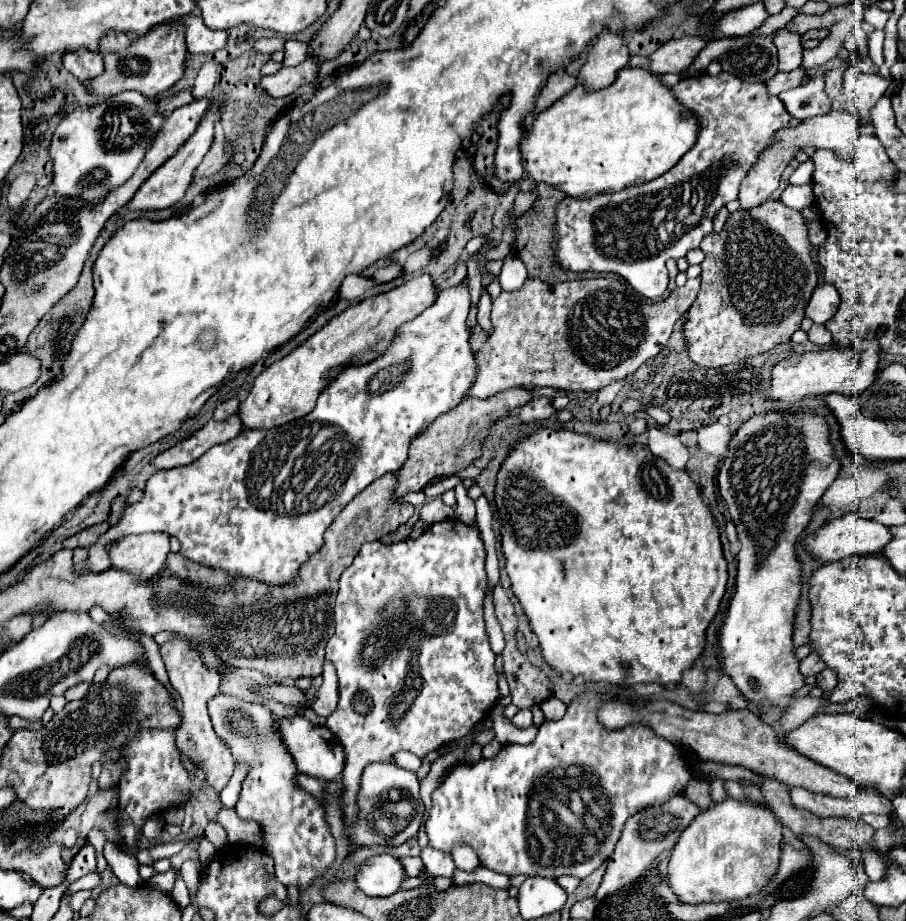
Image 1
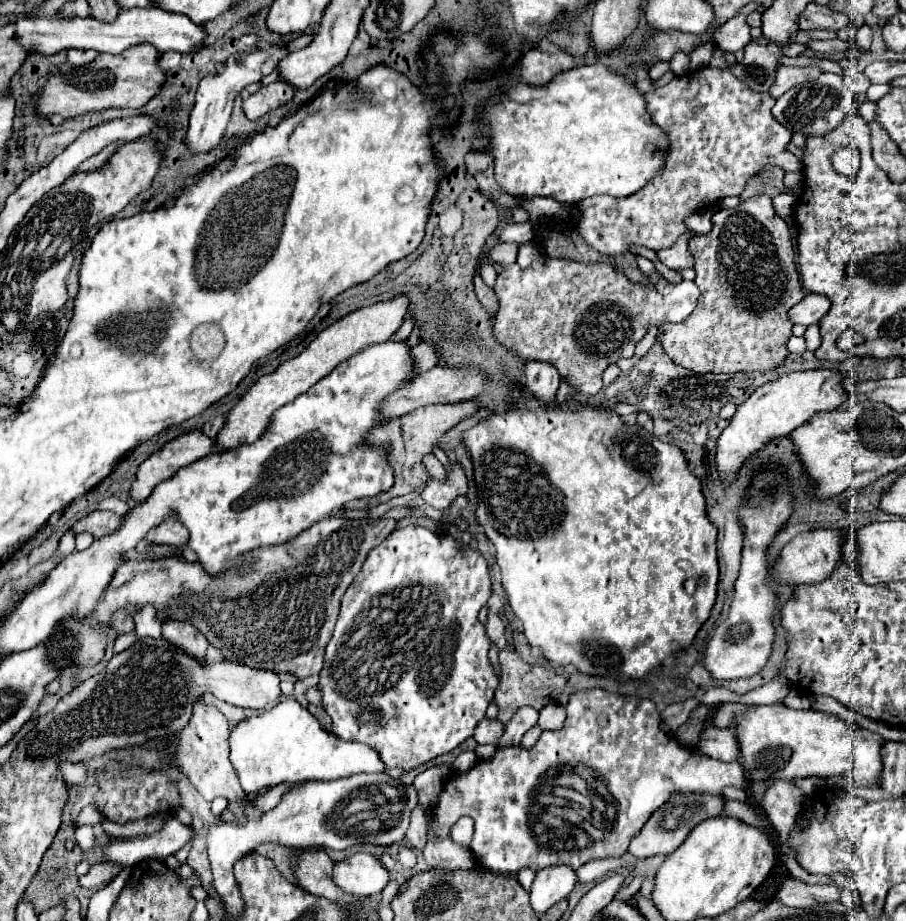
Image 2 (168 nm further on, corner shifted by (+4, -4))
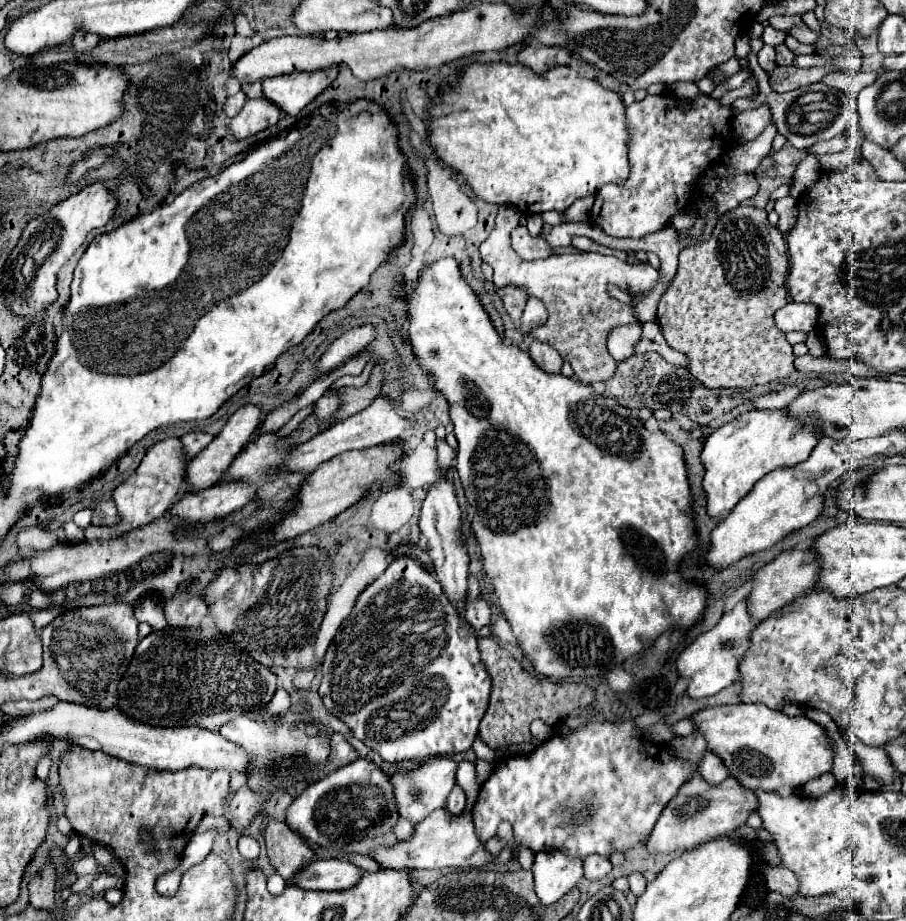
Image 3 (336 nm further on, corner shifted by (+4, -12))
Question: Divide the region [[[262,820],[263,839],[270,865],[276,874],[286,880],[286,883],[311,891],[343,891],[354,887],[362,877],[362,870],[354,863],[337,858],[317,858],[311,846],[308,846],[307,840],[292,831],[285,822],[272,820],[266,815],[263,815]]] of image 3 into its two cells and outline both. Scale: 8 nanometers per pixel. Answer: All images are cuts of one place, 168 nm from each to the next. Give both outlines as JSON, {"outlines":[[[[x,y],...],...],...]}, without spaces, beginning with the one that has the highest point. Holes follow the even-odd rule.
{"outlines":[[[[263,815],[263,839],[267,856],[275,873],[290,883],[295,873],[317,859],[307,840],[292,831],[283,821],[272,820]]],[[[317,858],[292,877],[291,884],[311,891],[343,891],[350,889],[362,877],[354,863],[337,858]]]]}

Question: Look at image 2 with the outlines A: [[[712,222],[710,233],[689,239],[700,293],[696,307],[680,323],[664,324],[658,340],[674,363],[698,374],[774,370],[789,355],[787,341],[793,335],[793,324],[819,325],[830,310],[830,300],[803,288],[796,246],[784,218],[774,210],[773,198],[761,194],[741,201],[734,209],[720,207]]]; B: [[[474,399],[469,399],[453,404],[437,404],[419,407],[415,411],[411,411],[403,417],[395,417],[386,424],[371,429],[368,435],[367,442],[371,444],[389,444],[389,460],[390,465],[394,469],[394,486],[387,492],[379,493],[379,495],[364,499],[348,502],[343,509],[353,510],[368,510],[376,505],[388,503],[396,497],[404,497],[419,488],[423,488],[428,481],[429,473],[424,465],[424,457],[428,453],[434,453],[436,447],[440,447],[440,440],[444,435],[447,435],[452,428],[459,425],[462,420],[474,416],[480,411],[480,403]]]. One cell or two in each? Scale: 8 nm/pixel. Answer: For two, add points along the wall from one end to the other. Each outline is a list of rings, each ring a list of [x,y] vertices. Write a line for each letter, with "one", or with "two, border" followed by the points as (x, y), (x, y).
A: two, border (807, 292), (787, 312), (787, 317), (792, 324)
B: one

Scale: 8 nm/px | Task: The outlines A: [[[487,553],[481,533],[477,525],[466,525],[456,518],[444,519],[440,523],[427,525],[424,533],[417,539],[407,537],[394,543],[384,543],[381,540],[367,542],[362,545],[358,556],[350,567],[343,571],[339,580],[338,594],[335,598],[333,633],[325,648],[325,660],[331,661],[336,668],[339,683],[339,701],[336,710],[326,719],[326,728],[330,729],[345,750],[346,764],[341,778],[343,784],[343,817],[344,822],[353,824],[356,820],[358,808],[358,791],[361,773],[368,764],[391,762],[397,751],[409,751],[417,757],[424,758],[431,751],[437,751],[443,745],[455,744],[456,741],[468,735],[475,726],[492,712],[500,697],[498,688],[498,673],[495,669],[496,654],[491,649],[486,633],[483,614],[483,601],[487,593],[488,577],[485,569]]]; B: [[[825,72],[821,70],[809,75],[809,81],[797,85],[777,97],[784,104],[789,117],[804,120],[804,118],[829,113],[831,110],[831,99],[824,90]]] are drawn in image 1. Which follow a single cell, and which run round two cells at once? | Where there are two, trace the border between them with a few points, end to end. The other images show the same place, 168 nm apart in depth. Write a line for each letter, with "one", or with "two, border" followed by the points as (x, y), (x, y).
A: one
B: one

